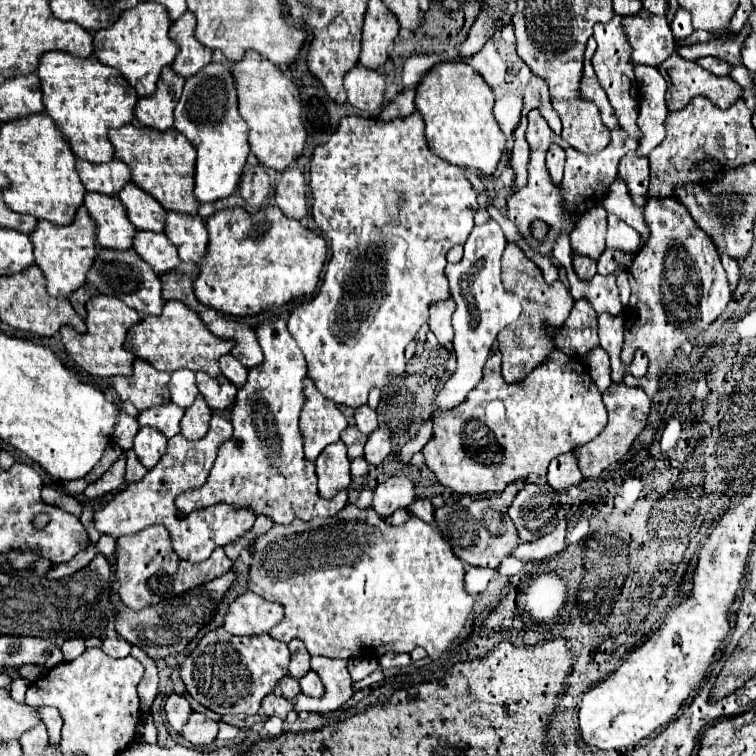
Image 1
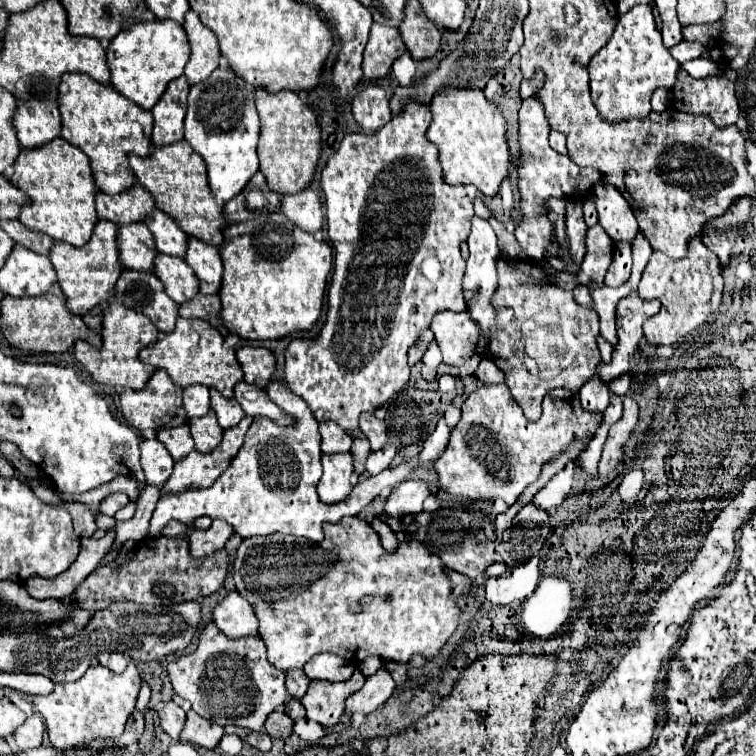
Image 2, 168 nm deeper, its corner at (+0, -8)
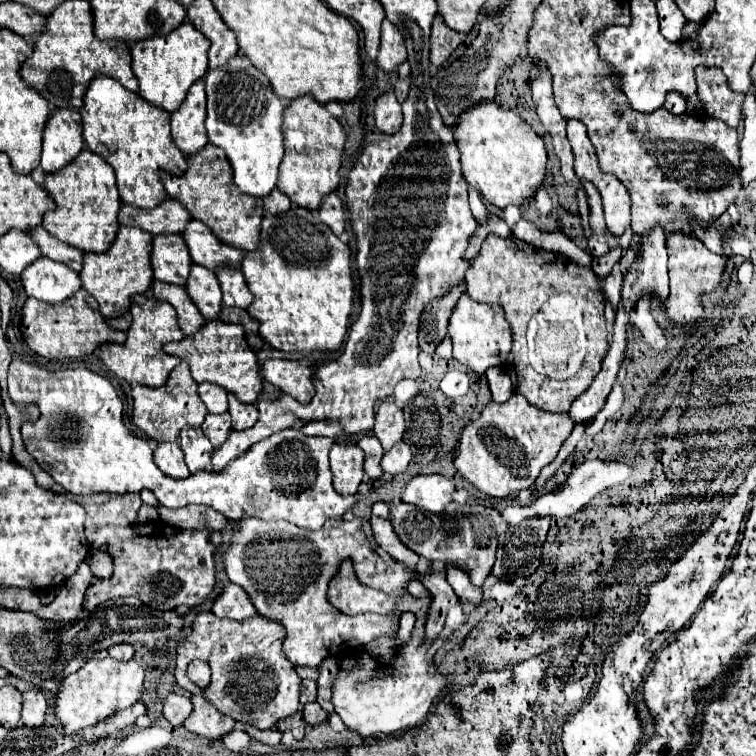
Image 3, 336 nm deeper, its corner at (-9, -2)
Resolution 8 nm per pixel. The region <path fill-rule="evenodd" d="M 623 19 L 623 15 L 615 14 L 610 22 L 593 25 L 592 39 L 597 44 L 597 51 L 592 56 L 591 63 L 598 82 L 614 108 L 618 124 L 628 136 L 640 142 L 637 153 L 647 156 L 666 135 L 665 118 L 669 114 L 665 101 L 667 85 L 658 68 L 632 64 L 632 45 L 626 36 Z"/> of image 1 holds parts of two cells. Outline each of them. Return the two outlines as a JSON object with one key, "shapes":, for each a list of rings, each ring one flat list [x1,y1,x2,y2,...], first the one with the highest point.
{"shapes":[[[615,14,610,22,593,25,592,39,597,44,597,51,592,56,591,63,598,76,598,82,604,89,610,105,614,108,618,124,628,136,640,142,643,139,643,133,637,123,639,116,639,85,636,80,635,65,632,64,632,45,628,36,626,36,623,19,623,15]],[[635,65,635,74,639,85,637,123,643,133,637,153,647,156,664,140,666,135,665,118,669,114,665,101,667,85,664,77,658,72,658,68,651,65]]]}

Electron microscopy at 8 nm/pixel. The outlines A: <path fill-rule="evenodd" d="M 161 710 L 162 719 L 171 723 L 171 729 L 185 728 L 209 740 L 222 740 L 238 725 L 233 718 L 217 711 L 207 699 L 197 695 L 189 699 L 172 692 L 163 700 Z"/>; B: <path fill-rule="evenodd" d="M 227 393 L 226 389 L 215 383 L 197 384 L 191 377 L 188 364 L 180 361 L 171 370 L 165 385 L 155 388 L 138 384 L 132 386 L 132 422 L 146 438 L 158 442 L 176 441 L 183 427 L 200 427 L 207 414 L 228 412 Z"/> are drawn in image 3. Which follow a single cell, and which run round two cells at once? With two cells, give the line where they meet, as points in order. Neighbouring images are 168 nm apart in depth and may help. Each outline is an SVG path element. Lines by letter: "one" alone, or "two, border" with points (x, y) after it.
A: two, border (190, 697), (192, 711), (184, 719), (182, 727)
B: two, border (198, 384), (198, 396), (208, 413)

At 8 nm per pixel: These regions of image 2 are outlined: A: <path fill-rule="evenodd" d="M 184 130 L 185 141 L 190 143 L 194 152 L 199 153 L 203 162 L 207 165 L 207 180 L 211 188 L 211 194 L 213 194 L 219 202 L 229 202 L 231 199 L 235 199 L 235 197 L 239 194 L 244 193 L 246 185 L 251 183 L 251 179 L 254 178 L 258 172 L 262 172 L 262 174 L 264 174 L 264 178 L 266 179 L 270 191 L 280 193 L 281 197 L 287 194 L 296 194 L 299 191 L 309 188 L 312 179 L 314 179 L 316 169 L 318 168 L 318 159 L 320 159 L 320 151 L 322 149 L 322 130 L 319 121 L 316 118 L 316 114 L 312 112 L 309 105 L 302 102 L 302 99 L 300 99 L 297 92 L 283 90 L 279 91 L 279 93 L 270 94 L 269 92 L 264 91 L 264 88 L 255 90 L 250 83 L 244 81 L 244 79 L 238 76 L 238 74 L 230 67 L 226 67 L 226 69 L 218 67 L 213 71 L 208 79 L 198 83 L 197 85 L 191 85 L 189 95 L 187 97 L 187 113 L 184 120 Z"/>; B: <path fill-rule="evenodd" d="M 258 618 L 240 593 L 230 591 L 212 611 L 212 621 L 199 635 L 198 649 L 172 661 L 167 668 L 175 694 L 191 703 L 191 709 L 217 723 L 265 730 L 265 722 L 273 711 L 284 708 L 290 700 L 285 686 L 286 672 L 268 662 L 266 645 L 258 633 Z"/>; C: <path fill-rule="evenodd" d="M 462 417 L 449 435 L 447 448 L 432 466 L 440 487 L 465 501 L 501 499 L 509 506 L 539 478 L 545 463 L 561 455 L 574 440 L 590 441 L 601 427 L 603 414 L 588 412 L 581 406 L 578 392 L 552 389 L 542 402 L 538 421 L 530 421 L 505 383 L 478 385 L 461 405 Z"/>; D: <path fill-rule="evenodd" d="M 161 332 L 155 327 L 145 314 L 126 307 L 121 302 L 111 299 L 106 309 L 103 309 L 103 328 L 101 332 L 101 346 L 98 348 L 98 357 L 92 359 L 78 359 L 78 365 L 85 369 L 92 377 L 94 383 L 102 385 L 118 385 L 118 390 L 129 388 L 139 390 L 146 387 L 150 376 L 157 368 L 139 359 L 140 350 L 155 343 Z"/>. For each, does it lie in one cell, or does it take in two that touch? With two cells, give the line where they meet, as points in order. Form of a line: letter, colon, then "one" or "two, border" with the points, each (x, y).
A: two, border (255, 90), (254, 103), (260, 121), (260, 132), (256, 146), (259, 171)
B: two, border (212, 621), (231, 638), (244, 637), (246, 635), (258, 636)
C: one
D: one

